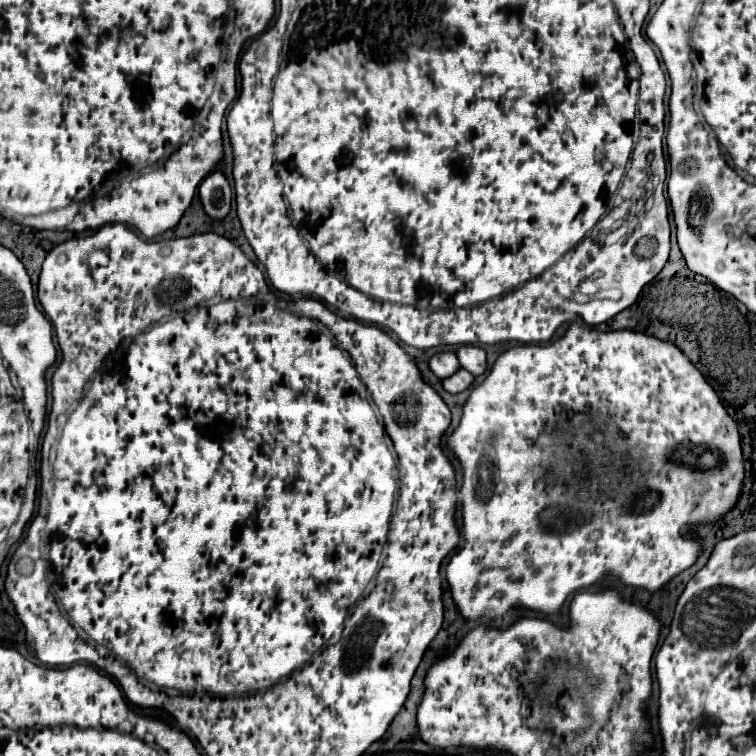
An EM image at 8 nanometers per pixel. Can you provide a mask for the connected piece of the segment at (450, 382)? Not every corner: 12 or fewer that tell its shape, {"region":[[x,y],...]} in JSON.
{"region":[[461,368],[443,380],[451,394],[467,390],[475,376]]}

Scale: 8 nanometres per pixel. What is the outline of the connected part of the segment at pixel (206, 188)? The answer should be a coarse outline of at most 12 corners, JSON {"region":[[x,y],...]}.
{"region":[[213,170],[199,186],[205,212],[225,218],[231,208],[231,186]]}

